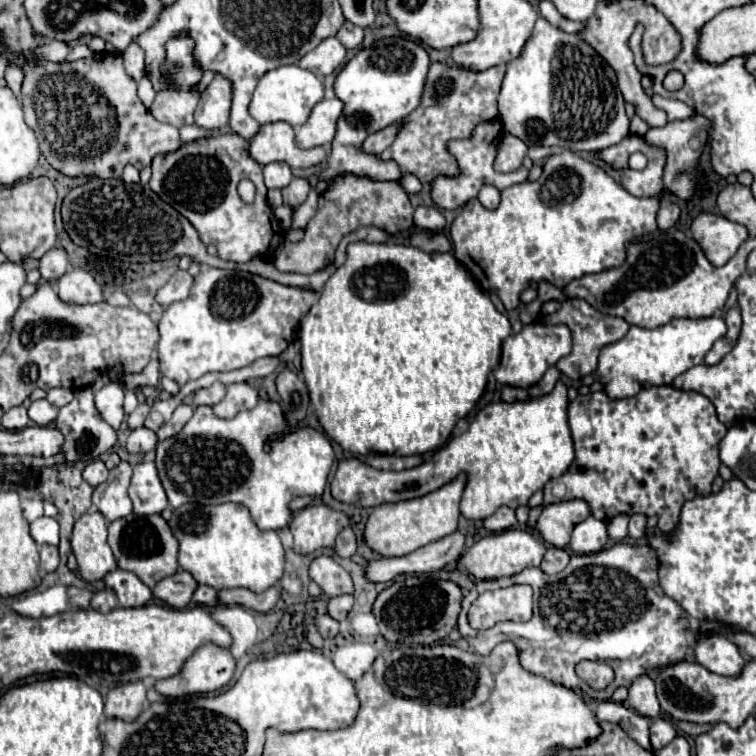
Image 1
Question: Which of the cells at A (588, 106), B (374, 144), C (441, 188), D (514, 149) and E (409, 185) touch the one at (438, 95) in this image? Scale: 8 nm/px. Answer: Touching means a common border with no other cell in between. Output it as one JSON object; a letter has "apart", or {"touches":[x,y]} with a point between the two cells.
{"A":{"touches":[499,91]},"B":{"touches":[393,140]},"C":{"touches":[455,155]},"D":"apart","E":{"touches":[413,175]}}

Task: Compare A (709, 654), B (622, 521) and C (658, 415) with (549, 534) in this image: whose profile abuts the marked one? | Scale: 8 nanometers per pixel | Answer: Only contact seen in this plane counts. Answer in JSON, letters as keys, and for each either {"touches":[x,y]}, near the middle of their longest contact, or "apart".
{"A":"apart","B":"apart","C":{"touches":[572,499]}}

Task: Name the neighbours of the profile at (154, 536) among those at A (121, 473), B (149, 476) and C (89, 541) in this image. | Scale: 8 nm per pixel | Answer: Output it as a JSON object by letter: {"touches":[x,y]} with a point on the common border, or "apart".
{"A":{"touches":[119,517]},"B":{"touches":[145,515]},"C":{"touches":[110,546]}}

